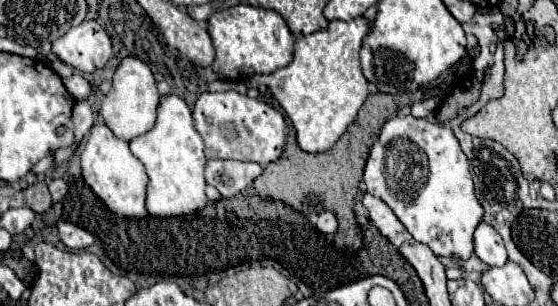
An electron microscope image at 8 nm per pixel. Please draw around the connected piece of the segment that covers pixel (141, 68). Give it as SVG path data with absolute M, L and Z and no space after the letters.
M127 56L117 66L117 70L113 74L111 90L105 96L99 112L115 136L119 136L123 140L131 140L153 128L155 118L157 118L157 112L155 112L157 104L159 104L159 92L157 92L151 68L145 62L141 62L139 58Z

